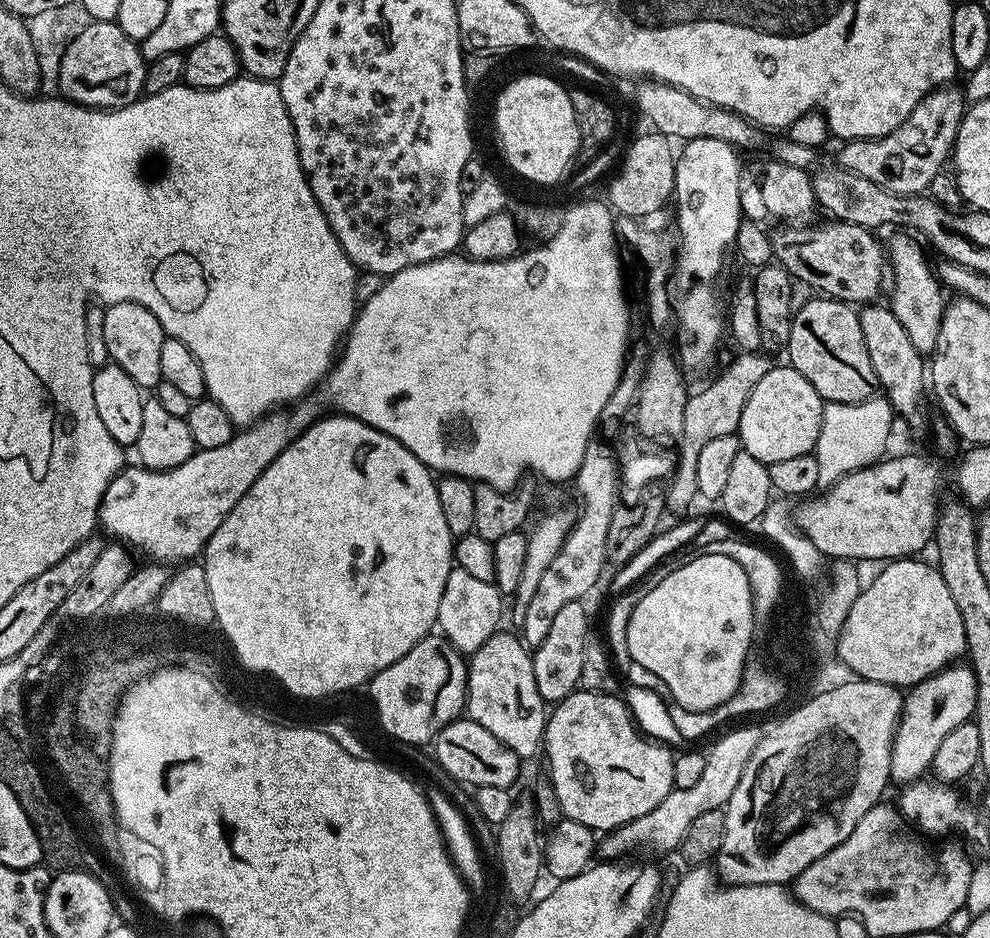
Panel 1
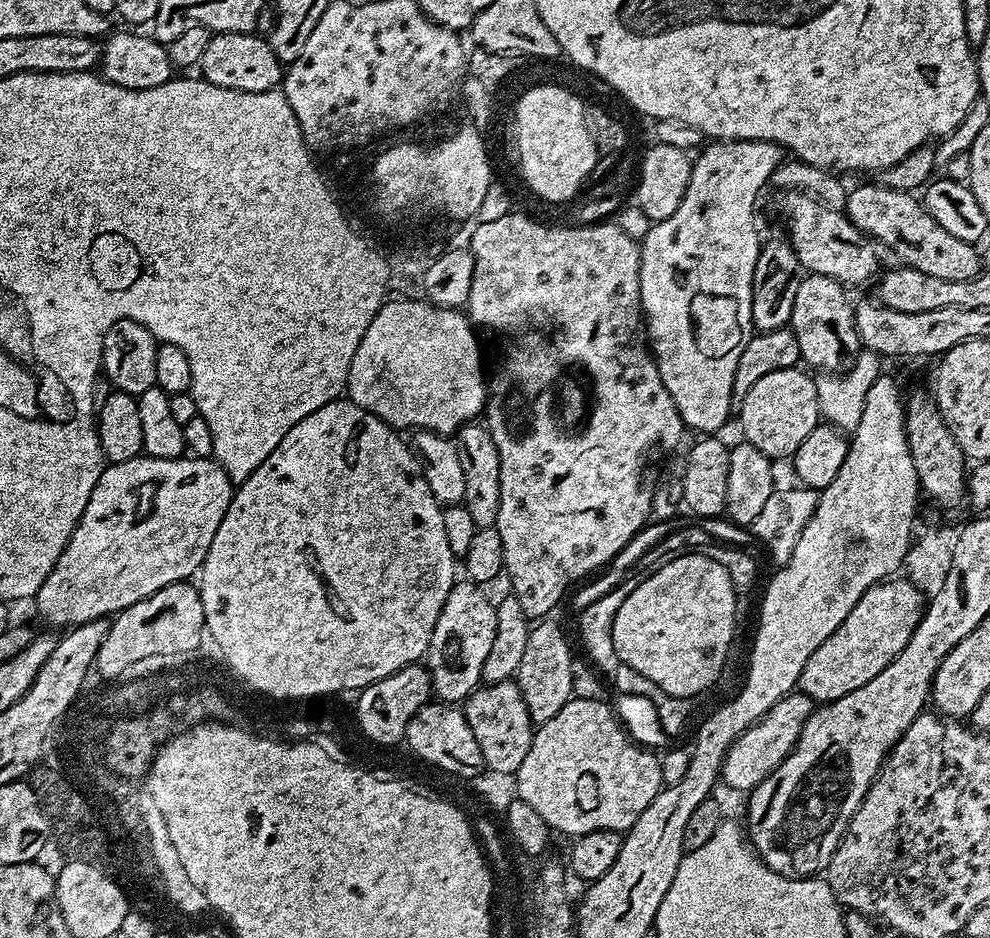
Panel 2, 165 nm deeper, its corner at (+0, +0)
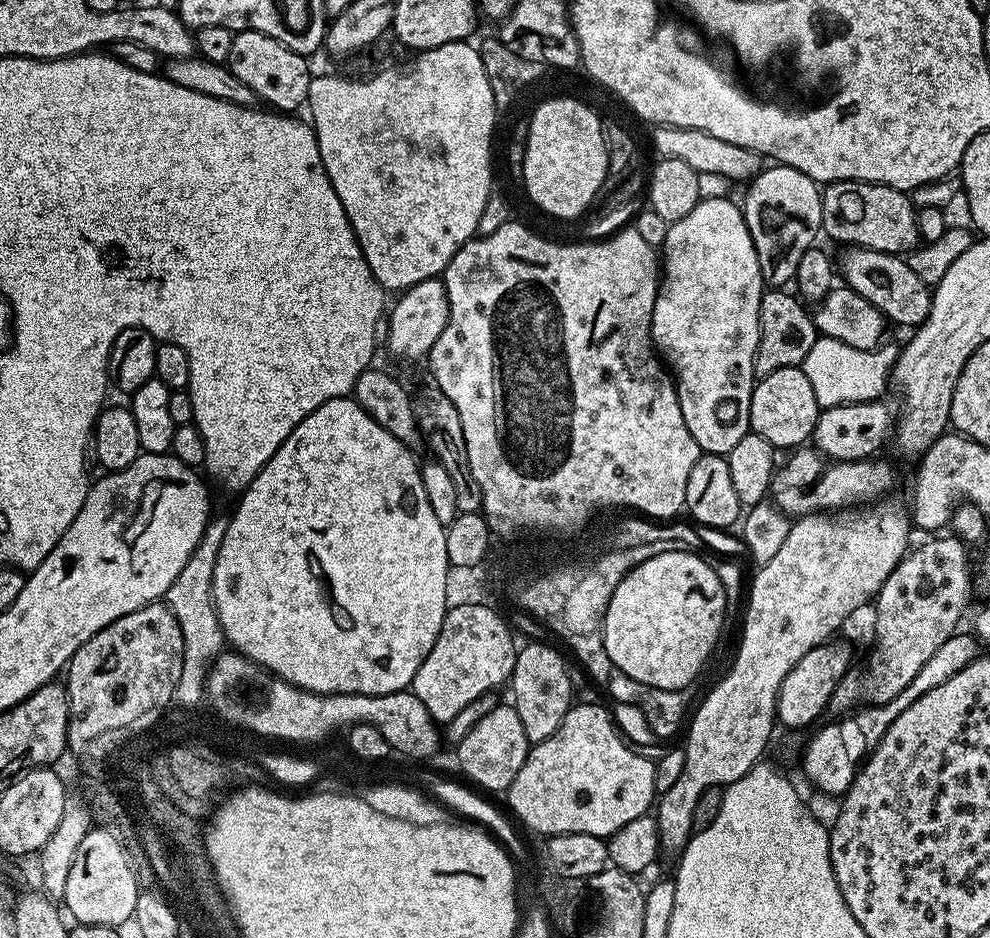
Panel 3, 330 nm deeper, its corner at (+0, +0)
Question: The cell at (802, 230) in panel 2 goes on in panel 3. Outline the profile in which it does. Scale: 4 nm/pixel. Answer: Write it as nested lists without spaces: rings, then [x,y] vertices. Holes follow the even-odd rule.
[[[848,246],[838,256],[838,272],[844,275],[843,283],[853,288],[866,302],[870,302],[893,325],[910,323],[919,326],[930,314],[932,293],[929,285],[924,284],[913,270],[910,270],[907,259],[903,255],[890,252],[879,252],[869,248]]]

